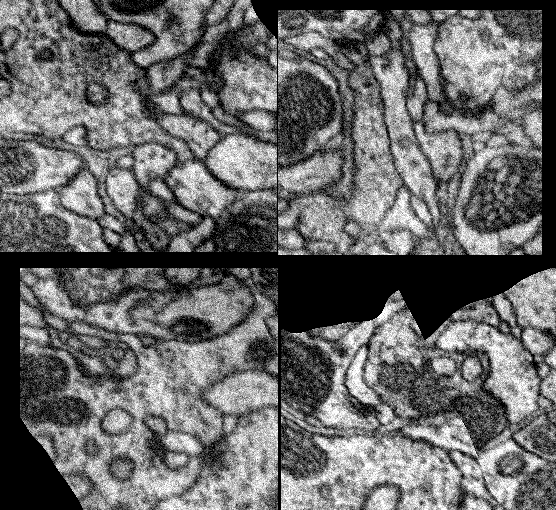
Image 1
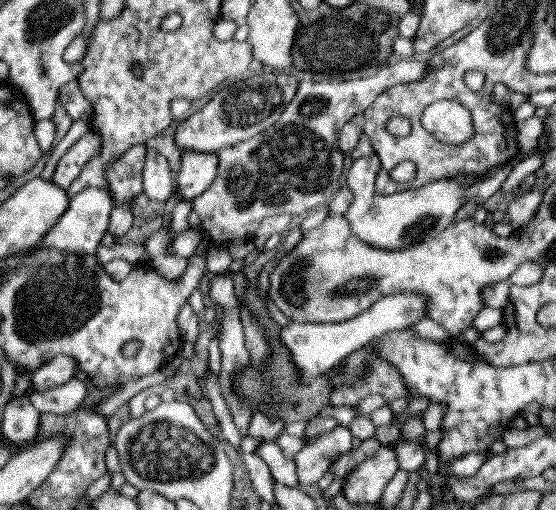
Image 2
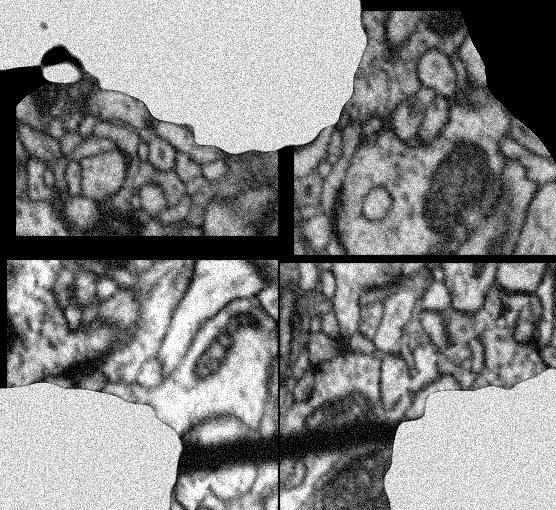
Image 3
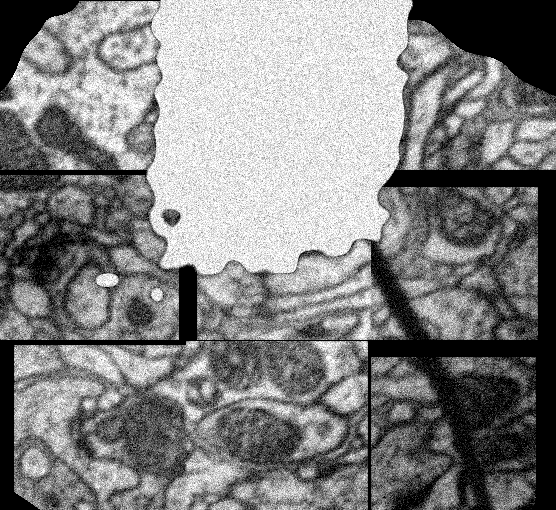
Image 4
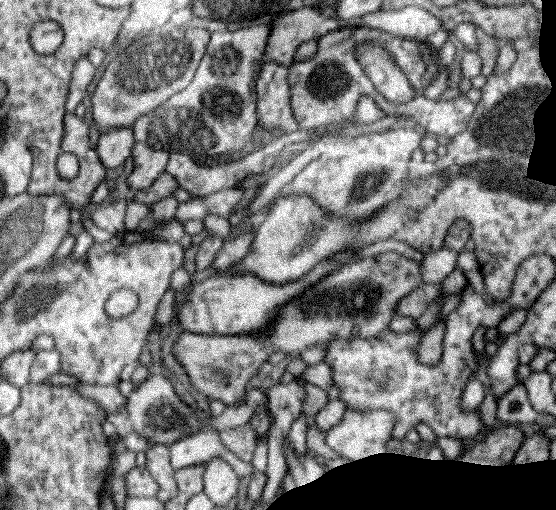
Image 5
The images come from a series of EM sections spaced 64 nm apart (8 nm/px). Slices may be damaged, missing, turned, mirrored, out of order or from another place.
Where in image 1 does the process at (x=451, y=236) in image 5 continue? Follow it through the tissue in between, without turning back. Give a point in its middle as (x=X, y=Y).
(x=157, y=426)

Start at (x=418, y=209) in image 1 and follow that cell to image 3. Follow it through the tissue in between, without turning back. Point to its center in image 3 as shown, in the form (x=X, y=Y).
(x=212, y=171)

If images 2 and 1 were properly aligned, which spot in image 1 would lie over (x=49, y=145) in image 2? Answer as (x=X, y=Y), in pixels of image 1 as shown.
(x=206, y=109)

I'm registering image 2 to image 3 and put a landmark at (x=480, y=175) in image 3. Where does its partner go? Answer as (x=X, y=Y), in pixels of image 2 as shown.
(x=31, y=310)

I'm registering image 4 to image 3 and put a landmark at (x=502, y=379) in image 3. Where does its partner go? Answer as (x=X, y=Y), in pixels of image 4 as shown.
(x=359, y=483)

